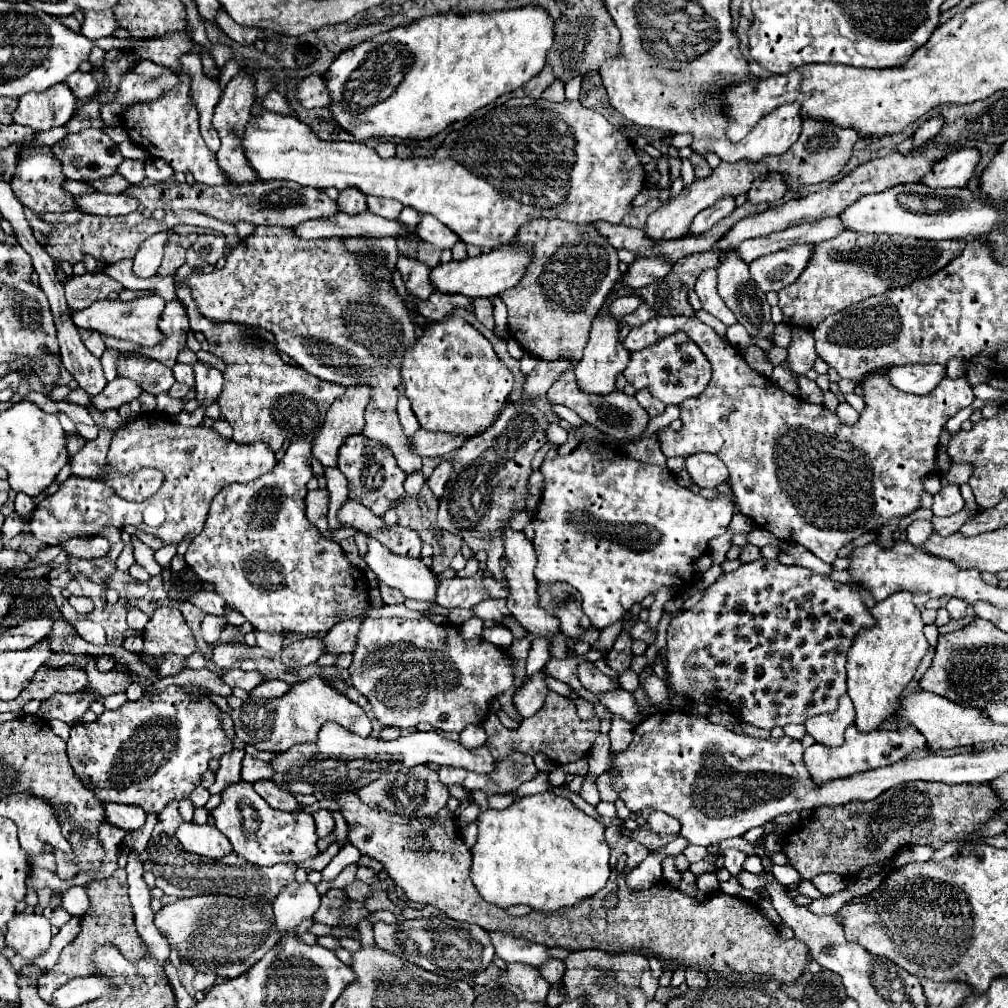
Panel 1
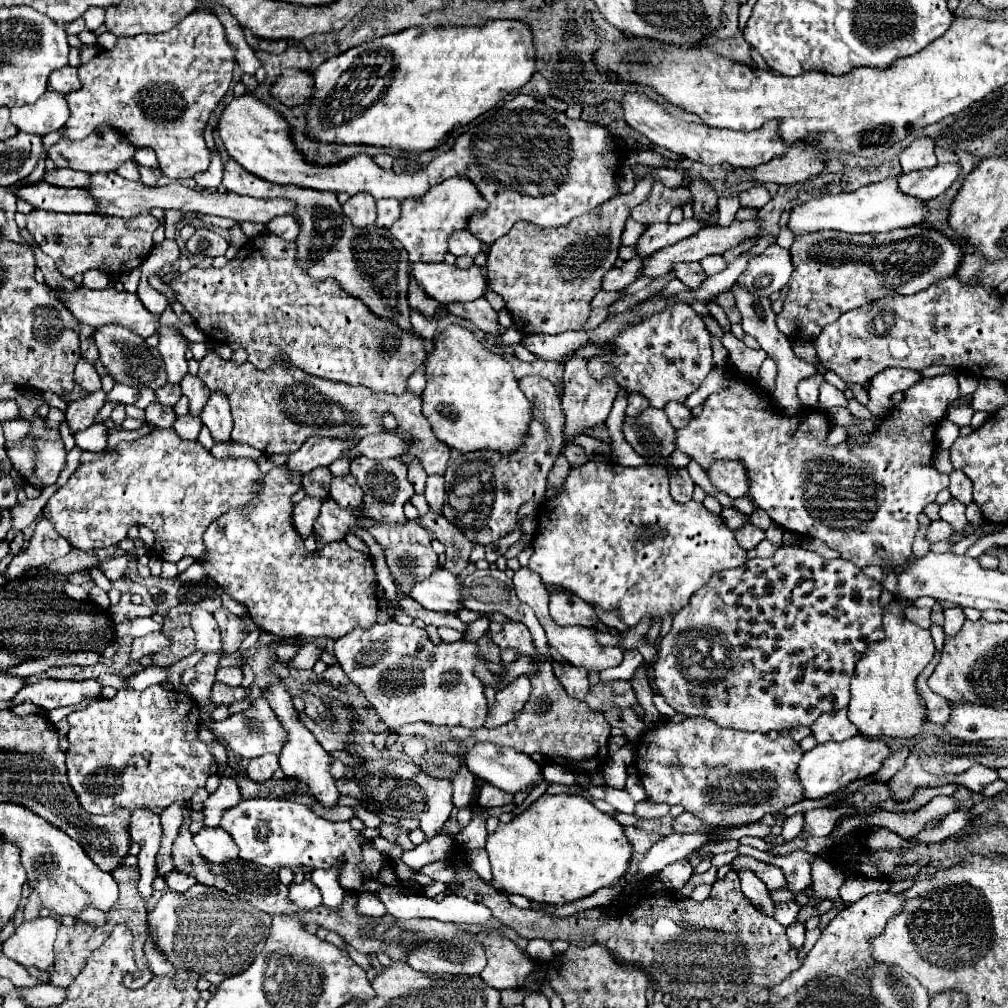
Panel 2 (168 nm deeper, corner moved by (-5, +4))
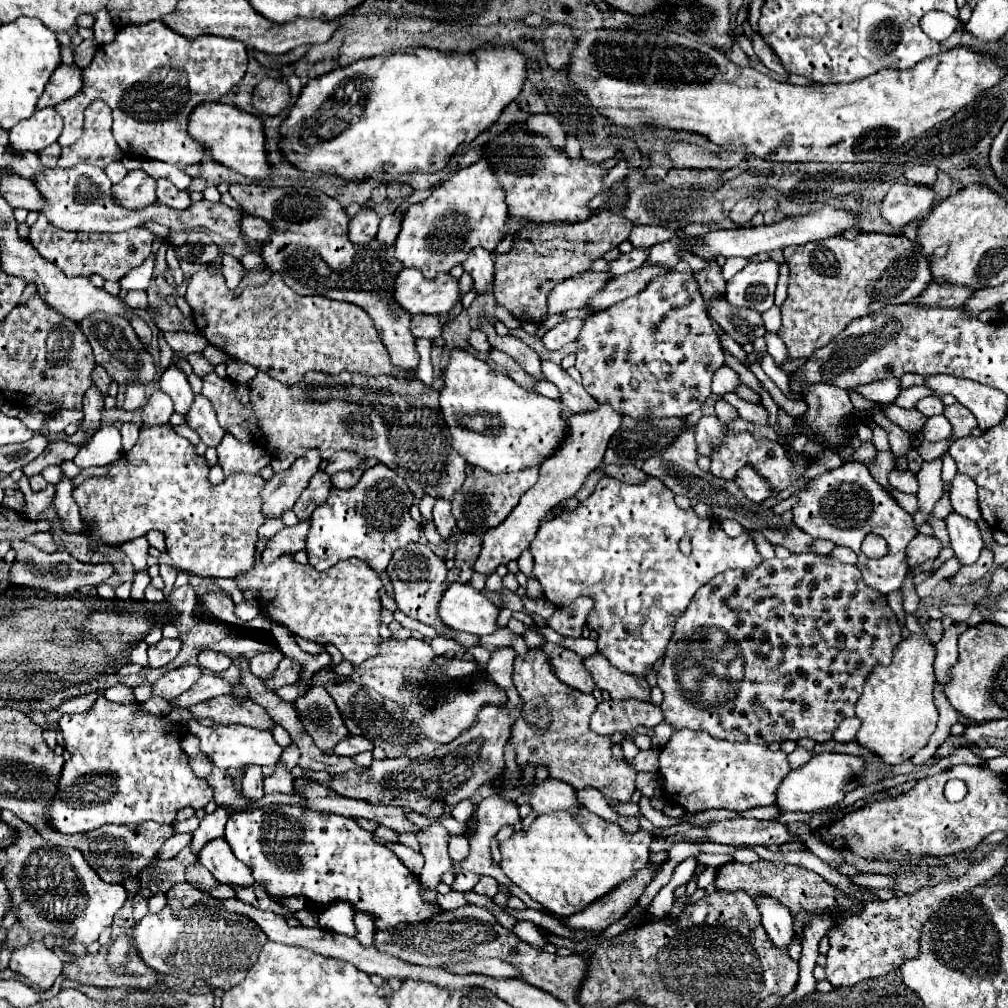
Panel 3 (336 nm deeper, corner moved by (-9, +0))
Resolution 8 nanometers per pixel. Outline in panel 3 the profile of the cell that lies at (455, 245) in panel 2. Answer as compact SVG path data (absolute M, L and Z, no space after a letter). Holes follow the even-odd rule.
M474 248L468 254L468 260L464 262L464 270L472 276L474 284L472 290L482 296L490 290L490 284L494 282L494 260L490 252L484 252L482 248Z

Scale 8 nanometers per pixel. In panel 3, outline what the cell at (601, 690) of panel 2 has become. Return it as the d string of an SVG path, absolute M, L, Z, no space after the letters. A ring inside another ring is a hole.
M608 700L592 714L590 728L596 734L612 736L614 732L632 732L638 726L656 728L660 722L660 706L640 704L640 700Z

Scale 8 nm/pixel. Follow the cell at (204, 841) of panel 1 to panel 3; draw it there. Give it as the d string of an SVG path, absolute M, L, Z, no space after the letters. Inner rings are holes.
M216 838L212 840L212 844L204 846L204 852L200 852L200 864L206 866L220 884L228 884L228 886L254 884L252 870L232 854L224 838Z

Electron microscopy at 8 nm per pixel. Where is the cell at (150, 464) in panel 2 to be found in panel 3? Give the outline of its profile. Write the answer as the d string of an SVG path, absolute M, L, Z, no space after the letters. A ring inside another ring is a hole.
M172 424L140 430L140 438L132 452L124 454L120 464L112 464L112 468L108 470L112 478L88 478L76 488L76 502L80 504L90 544L118 546L156 528L166 536L166 552L170 554L174 564L180 570L190 572L192 576L238 578L254 566L256 532L264 524L258 500L260 484L264 484L260 474L236 474L232 478L226 478L222 484L212 486L208 482L210 468L206 466L204 456L192 454L192 442L176 434Z

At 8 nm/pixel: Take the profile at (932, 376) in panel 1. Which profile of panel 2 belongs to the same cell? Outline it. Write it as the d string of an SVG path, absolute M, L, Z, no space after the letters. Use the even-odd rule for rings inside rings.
M888 368L880 372L880 376L874 376L868 386L868 404L866 408L872 412L872 416L884 418L892 410L890 396L894 392L904 392L916 382L920 382L924 376L920 372L912 372L906 368Z

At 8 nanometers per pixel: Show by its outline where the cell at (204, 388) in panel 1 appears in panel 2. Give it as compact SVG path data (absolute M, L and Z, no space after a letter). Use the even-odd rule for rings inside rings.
M212 390L208 396L208 402L200 414L204 426L210 428L212 438L216 442L230 440L232 432L232 416L230 416L230 402L228 396L220 390Z

